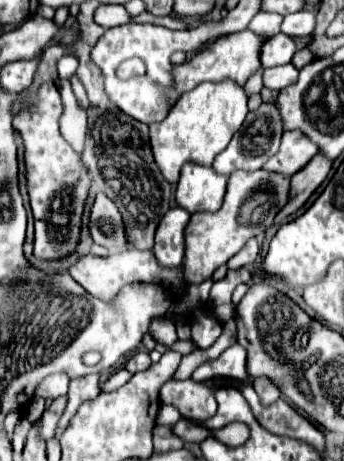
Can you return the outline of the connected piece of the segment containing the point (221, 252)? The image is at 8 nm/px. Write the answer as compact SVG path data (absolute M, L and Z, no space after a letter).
M262 170L258 172L258 178L252 180L252 174L244 174L244 172L232 172L230 178L228 178L228 190L226 190L226 196L224 196L224 204L218 212L210 214L210 212L198 212L198 214L192 214L188 226L186 226L186 236L184 236L184 280L188 286L192 284L202 284L204 280L208 280L214 270L222 264L226 264L250 238L258 236L260 232L266 232L266 228L272 224L274 220L274 214L276 214L276 208L272 208L268 214L266 214L266 220L260 222L260 224L254 224L254 226L246 226L246 224L240 224L240 208L242 208L242 202L254 192L258 190L260 186L266 186L268 192L274 196L278 208L282 208L286 204L286 196L288 196L288 186L290 186L290 180L282 180L282 176L270 176L270 174L264 174Z

